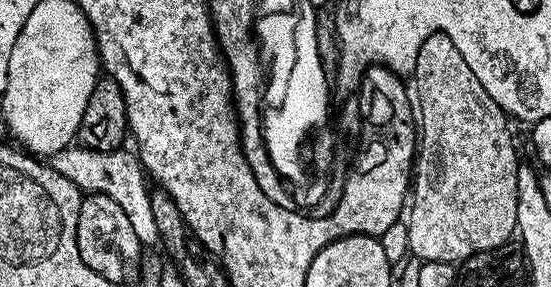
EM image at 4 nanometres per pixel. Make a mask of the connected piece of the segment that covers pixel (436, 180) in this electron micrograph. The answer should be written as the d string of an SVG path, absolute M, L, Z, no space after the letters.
M440 32L421 42L414 80L413 92L417 97L417 120L421 131L417 136L417 159L413 164L413 191L405 216L405 239L410 255L421 261L455 264L481 250L500 248L517 232L517 170L521 163L521 157L515 153L511 128L507 125L507 113L489 98L485 86L477 82L477 74L473 74L469 62L465 62L463 49L453 46L453 38Z

